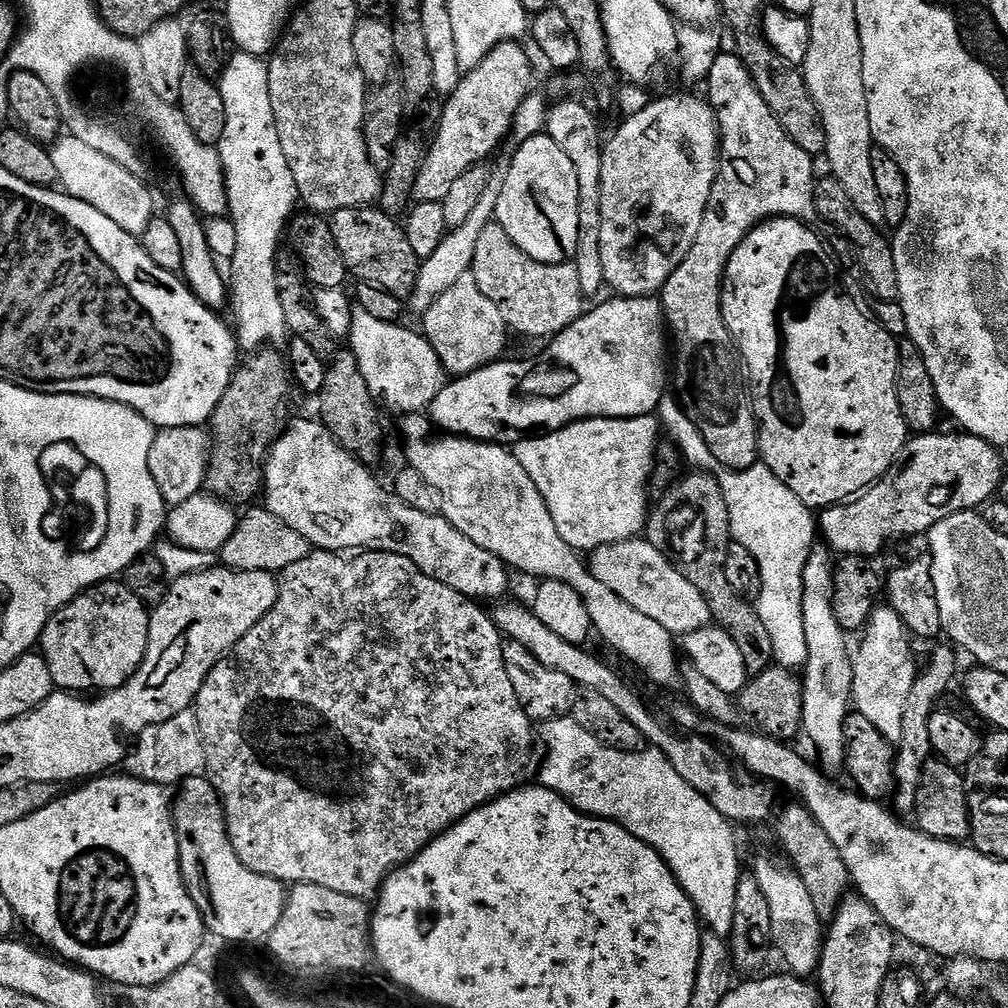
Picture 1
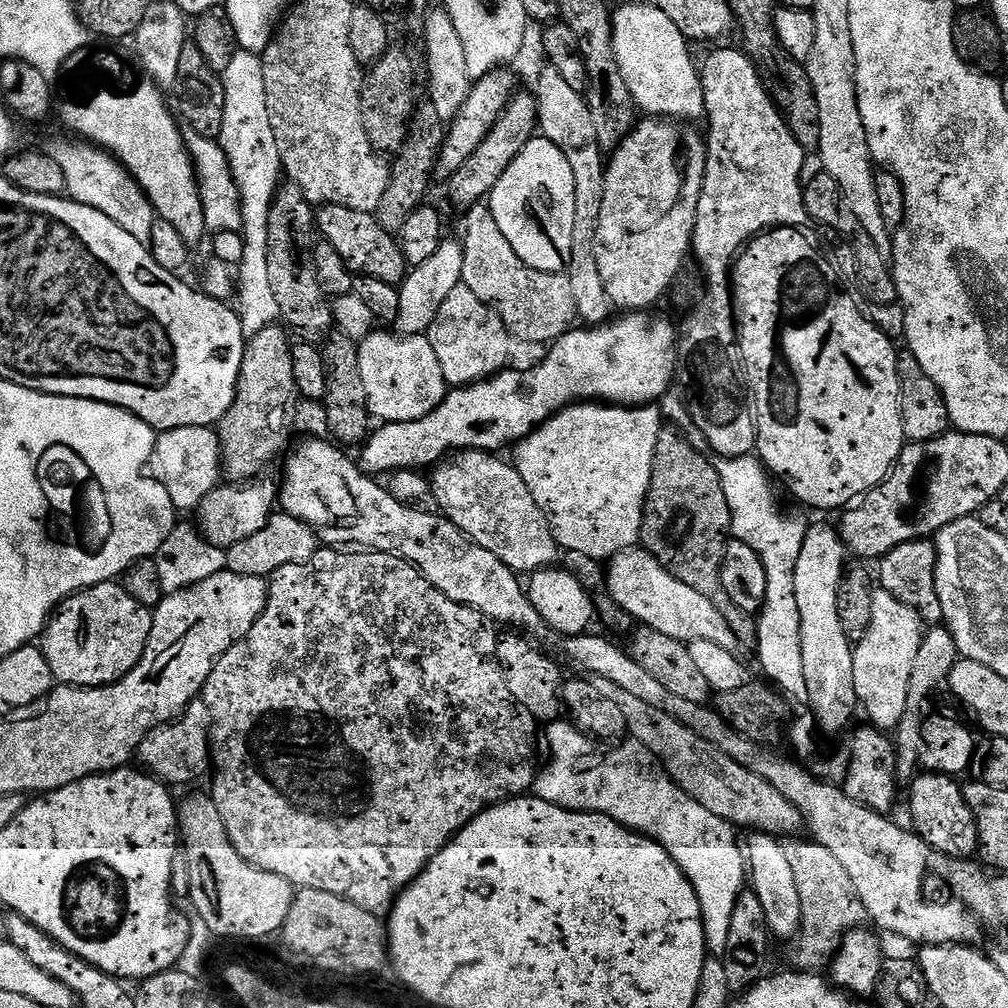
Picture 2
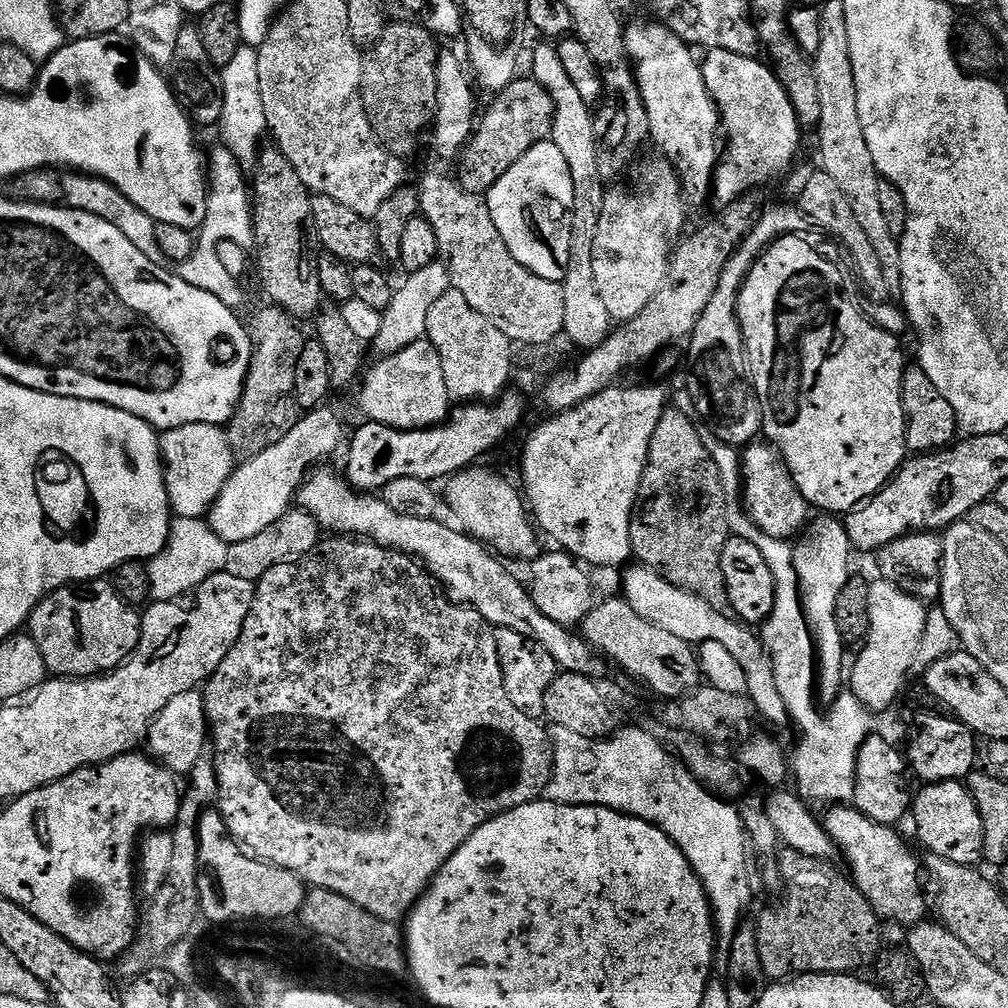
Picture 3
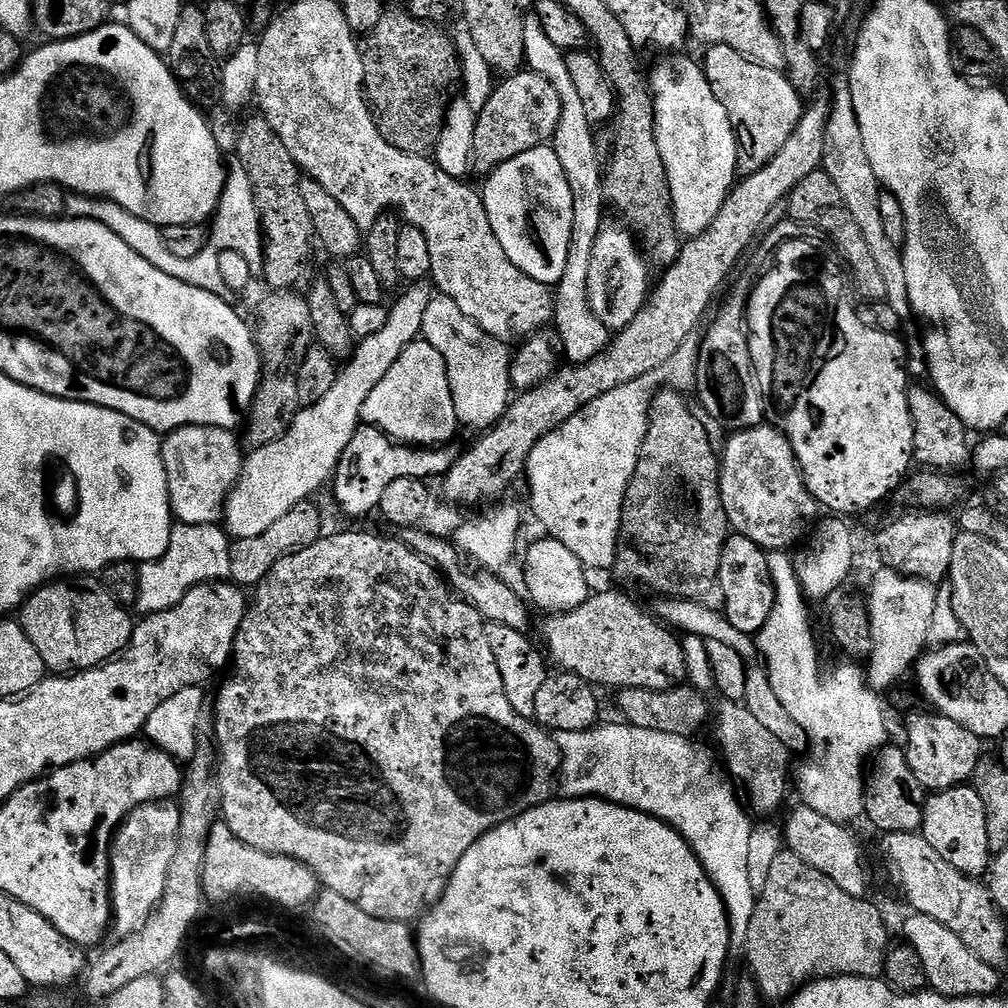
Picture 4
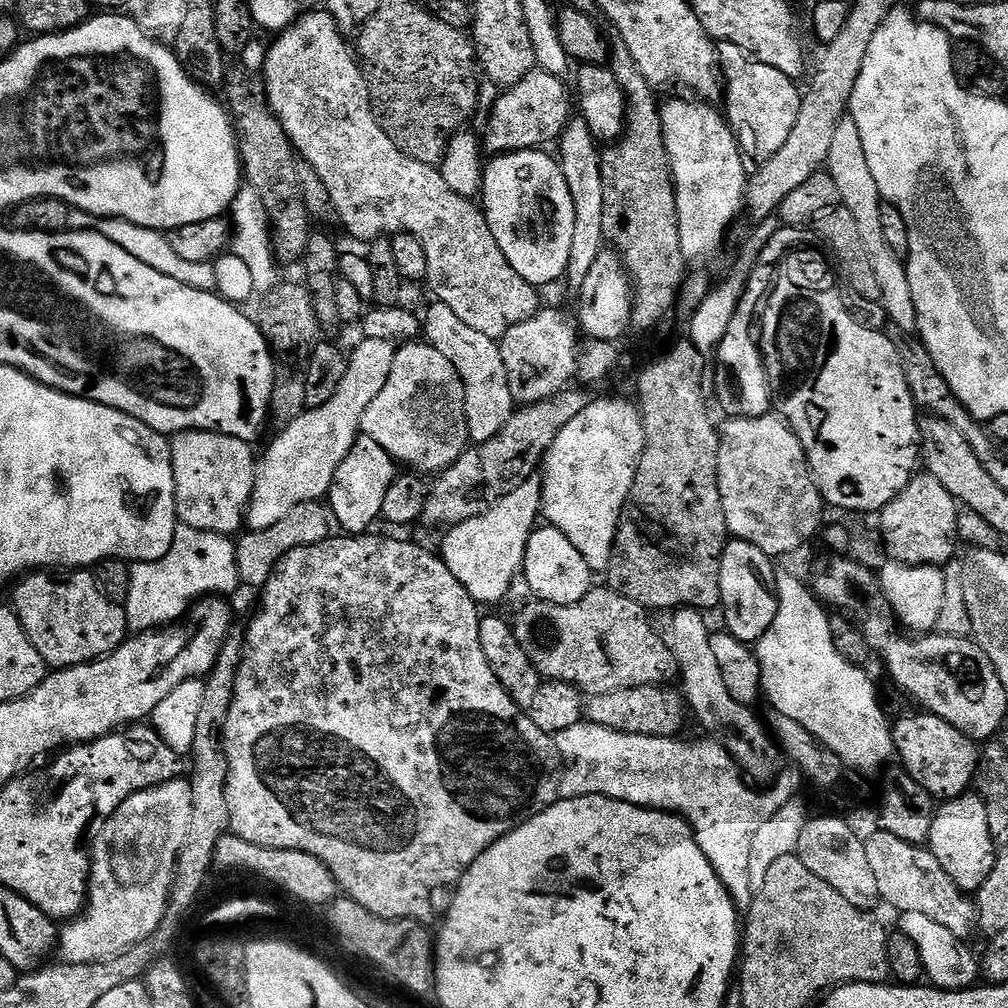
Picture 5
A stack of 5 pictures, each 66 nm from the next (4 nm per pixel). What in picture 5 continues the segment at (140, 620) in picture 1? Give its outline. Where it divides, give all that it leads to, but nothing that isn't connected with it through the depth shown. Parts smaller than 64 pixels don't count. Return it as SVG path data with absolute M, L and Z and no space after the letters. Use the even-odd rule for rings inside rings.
M36 570L25 575L12 590L12 611L26 630L30 642L34 642L34 650L38 650L45 665L53 669L103 660L111 652L117 652L129 639L130 629L123 607L110 602L110 598L102 594L91 571Z

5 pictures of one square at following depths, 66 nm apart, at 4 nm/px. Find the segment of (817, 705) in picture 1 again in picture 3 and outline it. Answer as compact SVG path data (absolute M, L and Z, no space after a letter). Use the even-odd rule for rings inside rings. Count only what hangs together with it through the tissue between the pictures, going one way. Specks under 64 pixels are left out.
M820 514L817 517L817 520L815 517L805 527L804 531L800 533L798 539L795 541L792 553L794 554L794 570L798 574L798 582L800 583L800 605L804 607L804 617L808 623L808 629L812 635L814 645L816 670L818 673L818 696L821 701L824 699L826 702L833 702L839 699L841 693L845 691L846 669L850 664L850 656L848 660L848 653L850 652L845 645L842 634L839 633L838 619L835 617L835 607L838 603L838 596L850 577L848 563L851 562L852 556L854 557L854 549L844 529L843 519L839 515Z

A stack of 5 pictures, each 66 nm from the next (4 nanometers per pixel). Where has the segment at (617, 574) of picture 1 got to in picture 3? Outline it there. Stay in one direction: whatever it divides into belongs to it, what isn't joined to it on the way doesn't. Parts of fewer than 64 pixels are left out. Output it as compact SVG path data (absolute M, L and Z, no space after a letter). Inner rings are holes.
M641 564L627 567L622 580L623 599L636 614L642 616L654 626L662 630L668 630L670 634L677 635L683 641L693 646L699 646L706 642L718 642L727 650L732 657L746 670L746 682L748 683L747 695L752 699L756 708L757 717L762 721L769 720L772 724L788 724L790 713L782 694L778 694L778 681L774 678L774 666L768 651L764 649L764 641L759 635L756 636L749 625L727 616L718 614L714 606L710 606L702 598L690 594L666 582L652 568Z

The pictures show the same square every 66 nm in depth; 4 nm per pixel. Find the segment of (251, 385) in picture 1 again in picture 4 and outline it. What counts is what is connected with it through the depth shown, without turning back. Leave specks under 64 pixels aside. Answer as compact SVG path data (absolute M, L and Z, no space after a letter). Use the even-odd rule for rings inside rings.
M269 291L269 296L256 308L256 324L254 320L254 335L256 347L260 349L260 385L252 403L252 410L246 417L246 427L242 432L242 440L249 449L261 448L286 434L286 430L300 411L298 402L298 366L300 360L306 358L308 349L314 344L314 329L310 322L310 306L307 299L299 291Z

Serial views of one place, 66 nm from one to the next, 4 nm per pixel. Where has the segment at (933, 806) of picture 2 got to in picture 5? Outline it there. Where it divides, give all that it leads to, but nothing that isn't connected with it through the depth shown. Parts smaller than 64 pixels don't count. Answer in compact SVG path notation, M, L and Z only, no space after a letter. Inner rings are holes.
M965 794L945 800L935 809L926 845L928 851L938 858L942 870L954 878L962 891L975 894L980 891L982 882L990 878L998 851L997 837L990 834L990 821L986 818L984 800L975 794Z

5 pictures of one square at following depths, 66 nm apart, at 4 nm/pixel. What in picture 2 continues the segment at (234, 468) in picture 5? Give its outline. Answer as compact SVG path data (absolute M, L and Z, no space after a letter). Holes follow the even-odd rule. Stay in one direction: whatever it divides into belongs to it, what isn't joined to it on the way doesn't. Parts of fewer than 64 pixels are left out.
M182 426L157 435L152 451L150 475L170 494L177 513L199 509L200 503L218 487L222 480L220 437L215 427Z

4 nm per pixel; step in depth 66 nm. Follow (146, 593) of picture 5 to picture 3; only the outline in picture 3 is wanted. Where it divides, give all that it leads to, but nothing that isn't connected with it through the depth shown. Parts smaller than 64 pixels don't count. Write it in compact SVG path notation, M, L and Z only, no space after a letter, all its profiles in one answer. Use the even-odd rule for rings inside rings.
M176 516L168 528L166 546L146 564L152 591L151 599L179 600L180 597L195 592L198 585L206 582L206 578L224 571L228 546L227 542L218 538L218 534L214 534L207 519Z

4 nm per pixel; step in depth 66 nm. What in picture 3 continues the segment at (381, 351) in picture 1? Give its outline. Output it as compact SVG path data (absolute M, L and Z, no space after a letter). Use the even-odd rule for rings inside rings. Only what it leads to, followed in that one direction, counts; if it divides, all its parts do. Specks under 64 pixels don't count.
M427 338L393 356L380 358L370 368L362 380L364 389L360 392L360 408L371 423L410 429L430 428L447 421L450 397L446 390L446 374L442 374L442 358L438 358L438 350L434 350Z

